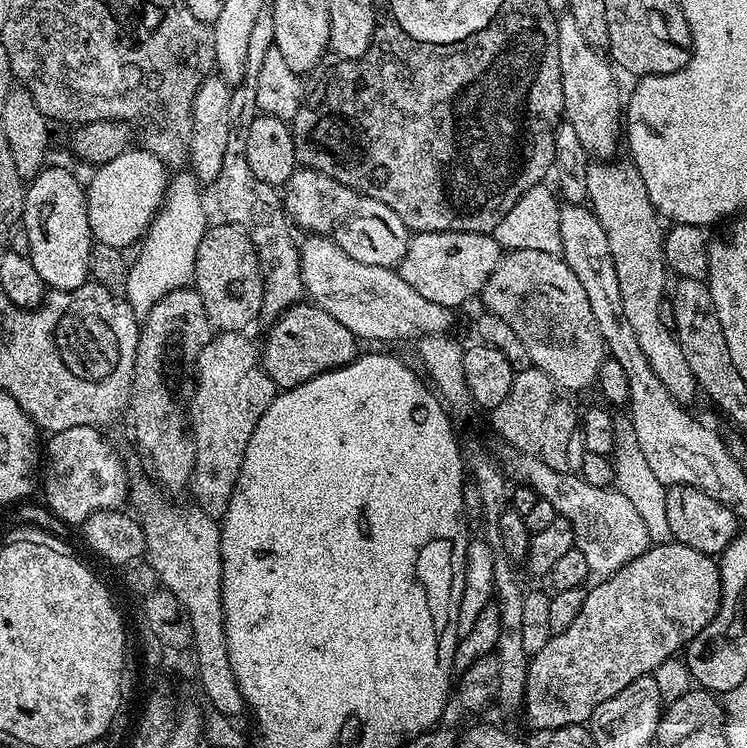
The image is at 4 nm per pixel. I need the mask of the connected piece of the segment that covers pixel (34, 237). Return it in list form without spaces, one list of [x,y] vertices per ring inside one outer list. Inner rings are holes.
[[[41,168],[27,185],[22,224],[29,235],[28,257],[49,289],[69,292],[89,283],[88,267],[94,237],[88,221],[88,198],[82,180],[80,184],[79,178],[64,168]]]

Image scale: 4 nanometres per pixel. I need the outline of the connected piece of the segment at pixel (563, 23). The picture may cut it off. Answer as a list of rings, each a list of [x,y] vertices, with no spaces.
[[[570,14],[561,15],[557,19],[556,29],[566,123],[574,126],[589,157],[600,162],[611,161],[615,157],[612,155],[622,148],[622,96],[620,100],[620,88],[616,85],[617,73],[609,57],[601,49],[590,46],[586,38],[582,38],[582,30],[578,30],[578,22],[574,22]]]

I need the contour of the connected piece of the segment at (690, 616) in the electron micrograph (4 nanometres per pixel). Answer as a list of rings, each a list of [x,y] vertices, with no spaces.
[[[667,542],[668,544],[653,543],[641,556],[634,558],[630,562],[626,562],[626,566],[622,566],[613,576],[605,576],[591,589],[585,591],[584,601],[582,602],[582,610],[578,610],[578,618],[574,618],[574,622],[570,622],[570,626],[566,626],[566,630],[555,633],[546,642],[546,646],[542,646],[542,650],[538,650],[538,654],[534,654],[528,661],[528,673],[526,674],[526,686],[524,687],[524,703],[522,705],[522,713],[536,728],[546,728],[545,730],[553,730],[555,728],[570,726],[571,724],[584,724],[591,718],[596,707],[601,706],[602,702],[607,699],[614,698],[620,690],[625,689],[630,682],[634,682],[636,678],[652,674],[655,669],[666,662],[667,659],[675,657],[681,650],[687,648],[688,644],[694,639],[700,631],[703,630],[718,614],[720,609],[720,566],[713,557],[706,555],[704,552],[694,550],[685,544],[677,544],[675,542]]]

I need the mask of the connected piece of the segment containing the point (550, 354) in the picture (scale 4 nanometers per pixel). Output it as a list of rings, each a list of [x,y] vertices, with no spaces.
[[[511,249],[501,255],[500,264],[485,282],[483,300],[487,311],[502,318],[522,338],[533,365],[541,368],[553,384],[561,389],[596,384],[596,375],[606,358],[604,338],[577,274],[563,258],[542,254],[542,250]]]

